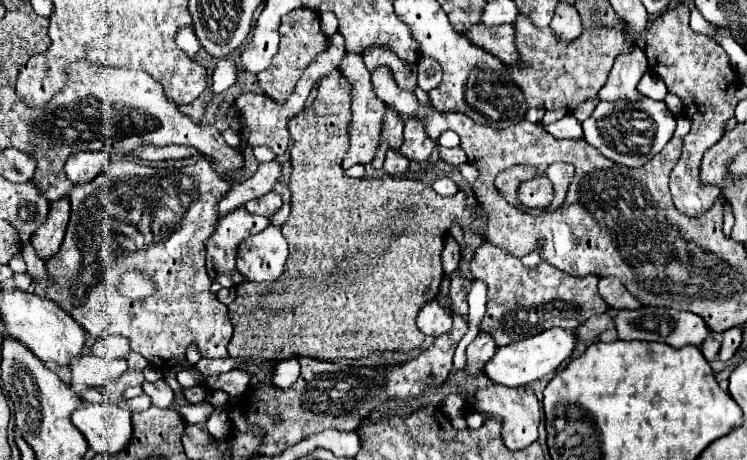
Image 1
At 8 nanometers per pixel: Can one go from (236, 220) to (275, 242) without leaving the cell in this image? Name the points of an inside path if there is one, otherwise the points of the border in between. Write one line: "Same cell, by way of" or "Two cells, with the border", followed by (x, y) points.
Two cells, with the border (245, 280), (245, 276), (237, 267), (239, 247), (242, 246), (242, 242), (245, 239), (251, 238), (251, 235), (259, 234), (270, 225)

